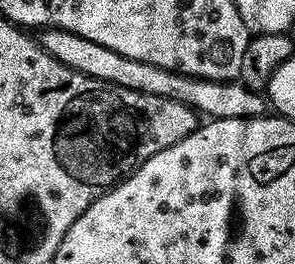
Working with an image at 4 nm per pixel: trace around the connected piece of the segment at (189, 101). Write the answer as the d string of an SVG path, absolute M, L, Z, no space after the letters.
M44 28L40 33L43 34L38 34L37 40L43 46L43 50L53 55L53 59L65 63L65 67L81 71L81 75L89 75L91 78L125 87L127 90L141 91L142 94L171 98L190 106L200 114L207 114L205 116L211 119L258 117L266 112L266 98L240 82L209 81L185 76L165 67L157 67L153 63L141 63L137 59L117 55L117 51L109 51L109 47L101 47L101 43L93 43L93 39L85 39L85 35L77 35L73 31Z

